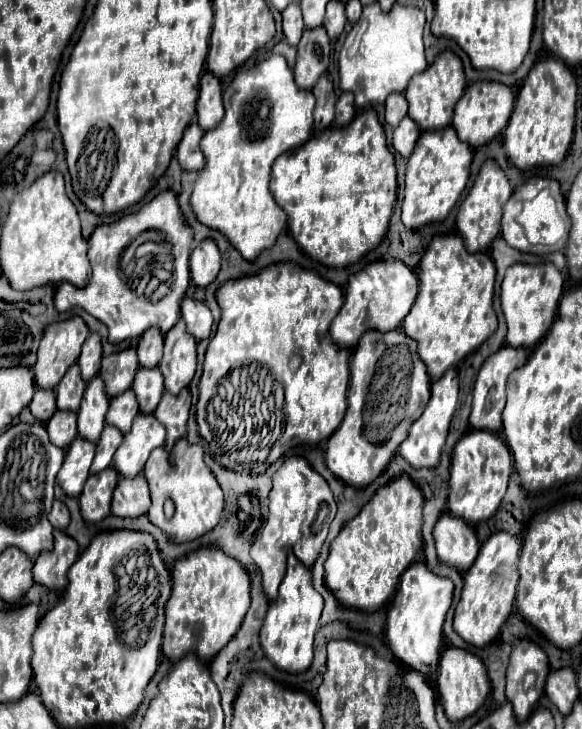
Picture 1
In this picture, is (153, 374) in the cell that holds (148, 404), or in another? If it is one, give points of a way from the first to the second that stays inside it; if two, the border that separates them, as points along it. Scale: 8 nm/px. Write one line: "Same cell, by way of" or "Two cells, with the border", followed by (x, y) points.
Same cell, by way of (152, 402)

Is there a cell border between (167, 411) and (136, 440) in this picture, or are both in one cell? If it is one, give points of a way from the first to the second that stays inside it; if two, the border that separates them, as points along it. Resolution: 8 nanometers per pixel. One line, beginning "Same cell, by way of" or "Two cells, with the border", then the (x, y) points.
Two cells, with the border (153, 414), (165, 426), (166, 429), (166, 443), (164, 448)

